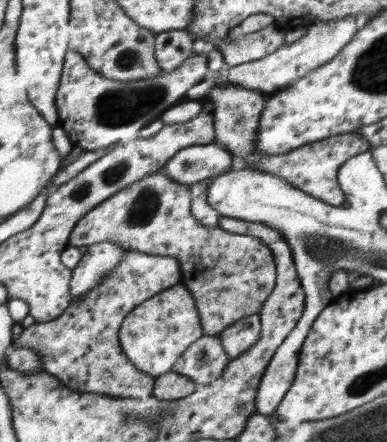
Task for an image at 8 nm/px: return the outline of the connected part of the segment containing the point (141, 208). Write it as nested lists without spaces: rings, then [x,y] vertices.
[[[159,172],[145,175],[139,182],[126,186],[88,211],[70,232],[69,245],[72,247],[80,248],[101,241],[120,244],[129,251],[175,257],[182,271],[180,284],[186,287],[195,299],[204,336],[216,336],[242,317],[259,313],[276,283],[276,262],[273,253],[261,239],[248,234],[230,233],[220,227],[201,226],[191,212],[189,186],[173,182]]]

